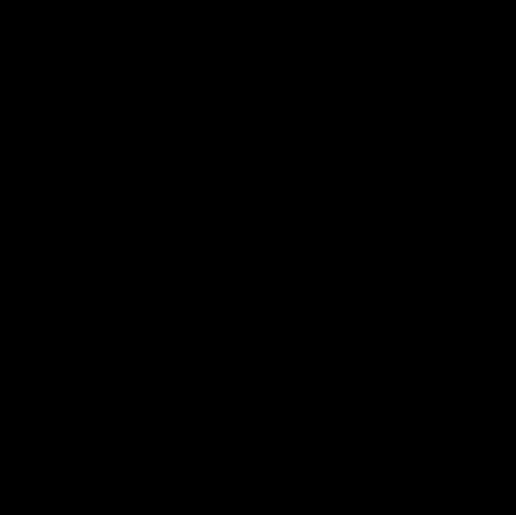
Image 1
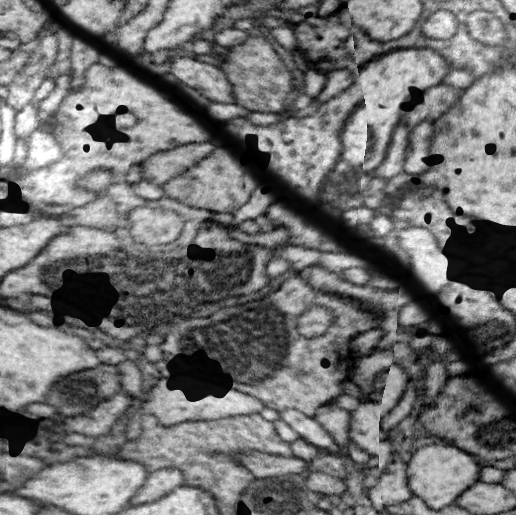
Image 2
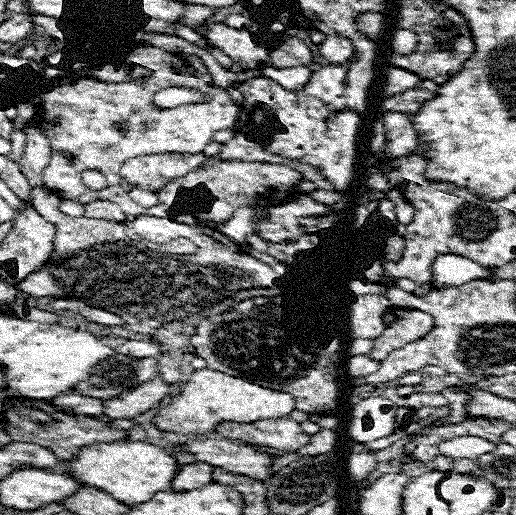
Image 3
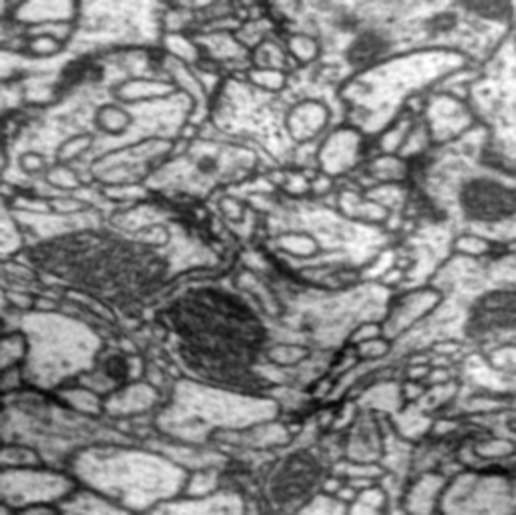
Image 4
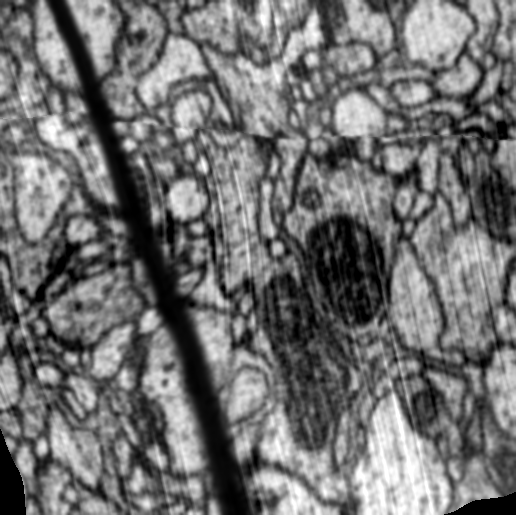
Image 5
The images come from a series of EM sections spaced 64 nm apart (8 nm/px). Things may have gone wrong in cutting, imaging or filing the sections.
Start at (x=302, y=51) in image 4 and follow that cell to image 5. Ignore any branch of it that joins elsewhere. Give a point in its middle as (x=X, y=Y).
(x=81, y=230)

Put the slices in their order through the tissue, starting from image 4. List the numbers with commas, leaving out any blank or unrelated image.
4, 3, 2, 5

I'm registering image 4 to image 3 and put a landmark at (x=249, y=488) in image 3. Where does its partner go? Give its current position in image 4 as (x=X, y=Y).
(x=246, y=493)

